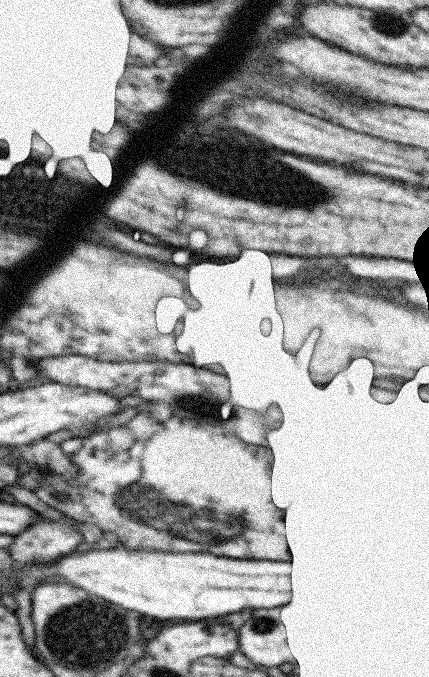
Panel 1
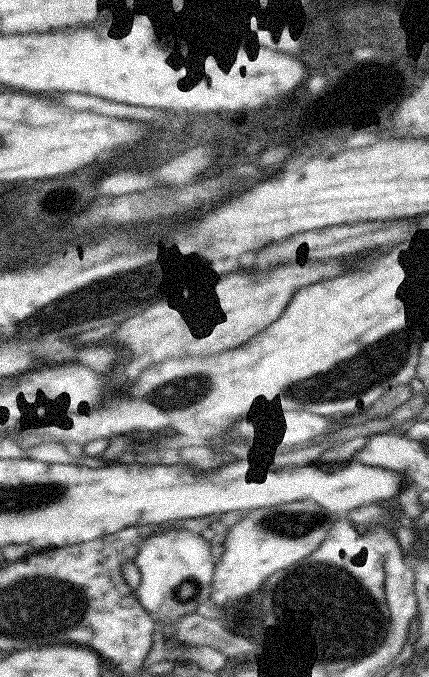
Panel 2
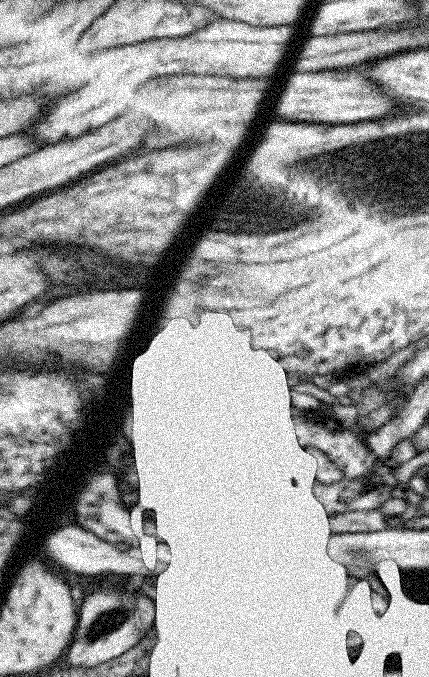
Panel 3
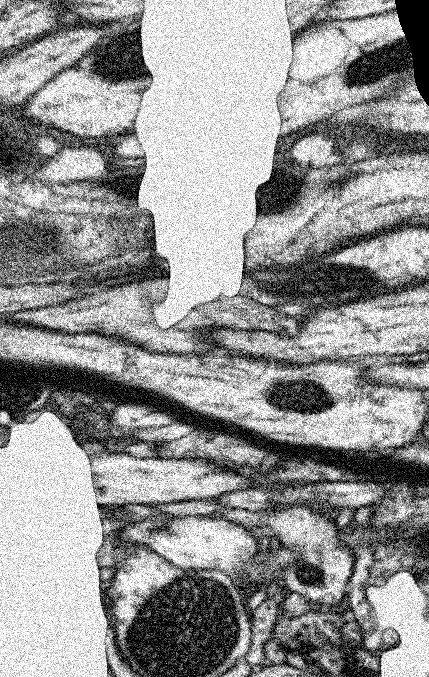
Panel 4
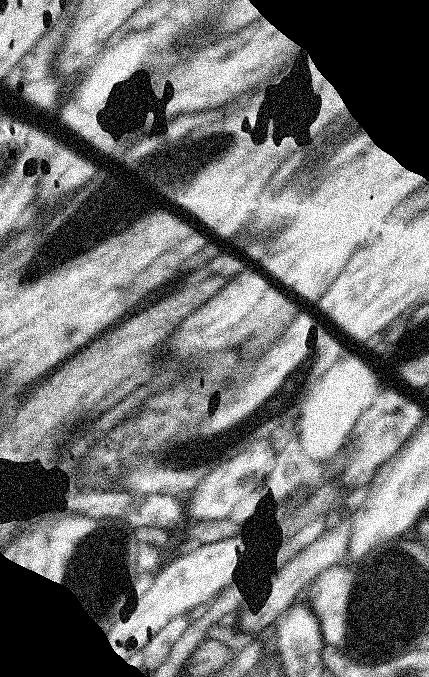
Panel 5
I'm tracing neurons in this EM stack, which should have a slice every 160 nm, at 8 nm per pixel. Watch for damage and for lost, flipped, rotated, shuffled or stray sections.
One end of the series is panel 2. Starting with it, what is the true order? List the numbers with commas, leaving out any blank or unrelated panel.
2, 4, 5, 1, 3

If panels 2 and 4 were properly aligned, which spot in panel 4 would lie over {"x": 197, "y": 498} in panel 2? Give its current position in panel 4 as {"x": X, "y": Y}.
{"x": 275, "y": 468}

